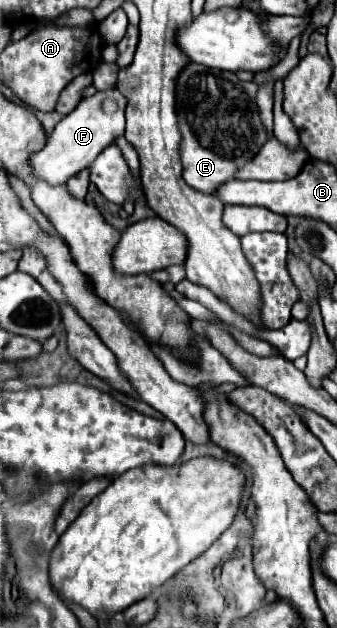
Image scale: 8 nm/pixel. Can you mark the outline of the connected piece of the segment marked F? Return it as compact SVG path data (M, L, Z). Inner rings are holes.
M111 88L107 92L97 92L91 98L83 98L77 104L77 108L71 114L67 114L55 126L55 130L47 136L45 146L39 152L33 152L29 156L31 172L35 172L35 176L45 180L47 184L55 186L55 184L65 184L71 176L85 170L101 150L105 150L109 144L113 144L113 140L117 136L121 136L125 132L125 104L127 104L127 100L115 88ZM107 100L113 100L117 104L115 112L107 112L103 108L103 102L107 102Z

